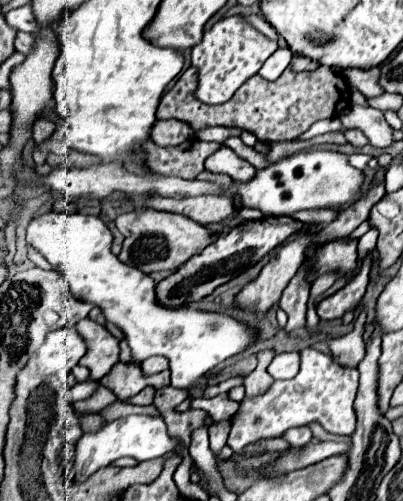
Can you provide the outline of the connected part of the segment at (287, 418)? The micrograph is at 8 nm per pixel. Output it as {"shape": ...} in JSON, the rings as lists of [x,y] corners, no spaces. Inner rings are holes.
{"shape":[[[306,348],[300,352],[300,372],[290,380],[276,380],[268,392],[262,396],[256,396],[252,400],[244,400],[240,404],[240,414],[236,422],[232,424],[228,446],[234,452],[242,452],[242,448],[258,438],[270,438],[270,436],[282,436],[288,428],[294,426],[306,426],[312,420],[318,420],[328,432],[332,434],[352,434],[354,430],[344,428],[356,428],[356,416],[352,410],[352,402],[356,396],[356,382],[358,372],[356,368],[342,368],[338,366],[332,356]]]}

